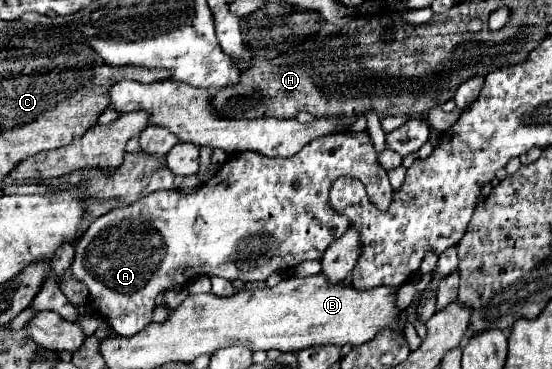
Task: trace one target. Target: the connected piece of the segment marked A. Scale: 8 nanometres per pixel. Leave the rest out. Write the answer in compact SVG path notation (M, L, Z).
M341 132L341 134L335 134L335 136L323 136L323 138L315 138L313 142L309 142L301 152L297 152L295 156L291 158L267 158L259 152L241 152L237 156L233 156L227 164L223 164L223 168L209 180L205 182L203 186L199 186L197 192L193 194L179 194L179 190L163 190L163 192L153 192L153 194L147 194L143 196L139 202L131 204L131 206L119 206L119 208L113 208L109 210L107 214L99 216L85 232L85 236L79 240L79 244L75 246L75 260L71 264L71 270L73 270L73 276L77 280L81 280L87 288L89 288L89 294L91 294L91 306L95 308L95 312L99 316L103 316L115 330L115 334L119 336L133 336L137 334L139 330L143 330L149 322L151 322L151 314L153 314L153 308L155 308L155 298L169 290L169 288L179 288L179 286L185 286L185 282L189 284L193 278L197 276L221 276L221 278L227 278L227 280L241 280L241 282L255 282L255 280L265 280L267 276L271 276L273 272L283 272L283 270L289 270L289 268L295 268L299 262L303 260L319 260L323 258L327 246L337 240L339 236L343 236L343 232L347 232L349 228L349 218L335 212L329 204L329 190L331 190L331 184L339 178L339 176L351 176L351 178L357 178L363 182L365 190L367 190L367 196L371 200L371 204L375 204L379 210L387 210L387 206L391 204L391 198L393 198L393 188L389 184L389 178L387 178L387 172L379 166L377 162L377 152L373 148L373 142L369 138L367 132Z

